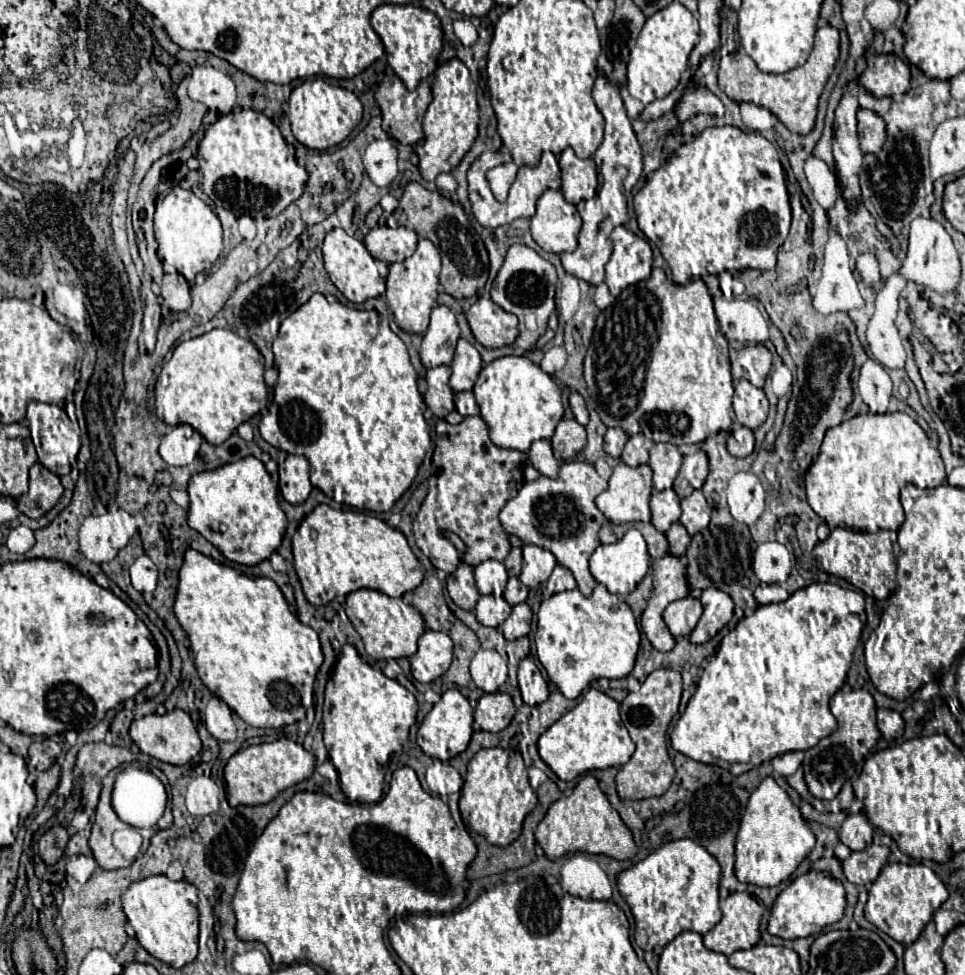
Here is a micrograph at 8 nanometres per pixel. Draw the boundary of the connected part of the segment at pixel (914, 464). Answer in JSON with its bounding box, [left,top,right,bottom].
[806,413,944,533]

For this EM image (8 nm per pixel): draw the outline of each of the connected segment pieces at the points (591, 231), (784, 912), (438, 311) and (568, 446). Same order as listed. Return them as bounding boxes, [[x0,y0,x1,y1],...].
[[560,73,642,285],[768,871,846,939],[420,305,460,369],[550,419,586,461]]

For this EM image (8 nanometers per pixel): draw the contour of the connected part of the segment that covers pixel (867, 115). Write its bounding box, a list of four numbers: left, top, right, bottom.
[858,109,886,153]

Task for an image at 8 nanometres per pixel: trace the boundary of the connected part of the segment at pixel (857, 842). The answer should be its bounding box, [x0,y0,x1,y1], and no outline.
[838,813,874,851]

